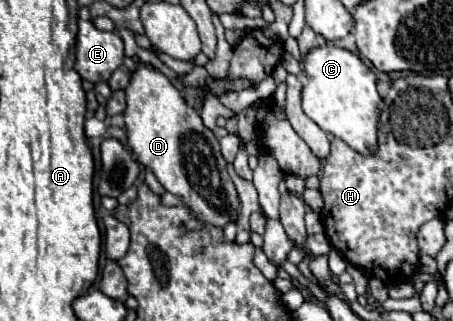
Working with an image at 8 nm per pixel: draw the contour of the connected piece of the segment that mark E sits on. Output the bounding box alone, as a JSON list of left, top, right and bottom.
[77,21,123,81]

